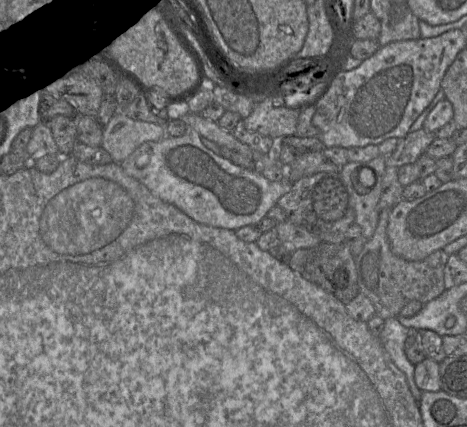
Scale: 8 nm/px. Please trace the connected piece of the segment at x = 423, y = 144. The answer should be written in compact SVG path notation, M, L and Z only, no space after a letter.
M424 128L409 132L406 137L400 139L395 151L386 156L386 167L395 166L399 168L406 164L415 163L434 139L435 133Z

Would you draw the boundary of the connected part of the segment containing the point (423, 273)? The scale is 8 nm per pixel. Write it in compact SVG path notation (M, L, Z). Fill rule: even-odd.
M391 208L383 209L374 235L366 241L362 251L355 258L359 292L373 303L376 314L381 318L397 318L402 308L410 301L426 304L446 291L444 270L449 254L437 250L421 261L407 261L395 255L387 236Z

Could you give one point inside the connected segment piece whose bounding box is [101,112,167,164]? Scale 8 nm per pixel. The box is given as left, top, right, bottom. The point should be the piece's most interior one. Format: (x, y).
(123, 135)

